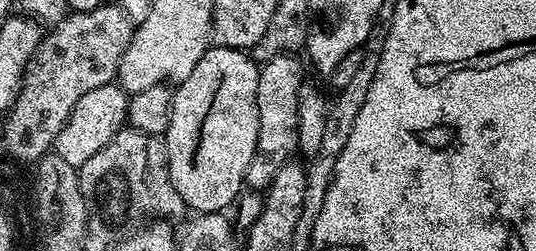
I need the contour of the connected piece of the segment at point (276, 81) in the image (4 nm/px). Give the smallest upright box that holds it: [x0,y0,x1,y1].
[246,52,305,192]

